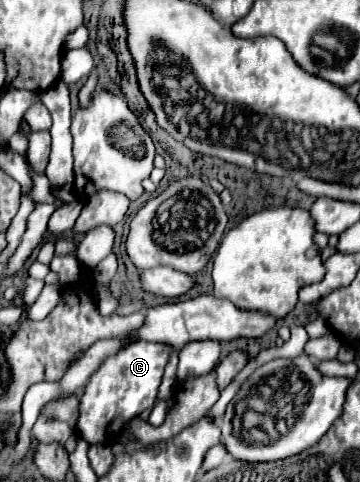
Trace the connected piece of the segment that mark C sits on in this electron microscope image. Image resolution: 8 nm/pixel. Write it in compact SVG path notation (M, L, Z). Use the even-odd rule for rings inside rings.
M138 341L120 349L116 355L106 357L100 369L90 375L84 393L80 395L80 415L76 421L78 437L86 443L110 445L130 419L138 417L146 409L152 409L164 375L168 353L170 347L166 345Z

